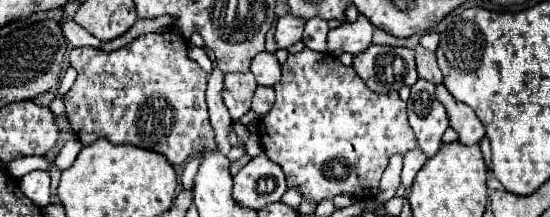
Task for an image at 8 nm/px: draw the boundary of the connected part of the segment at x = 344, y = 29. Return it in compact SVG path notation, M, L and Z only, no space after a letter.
M358 16L356 22L342 22L338 28L328 32L328 52L332 56L340 56L344 52L360 54L372 44L374 26L366 16Z

